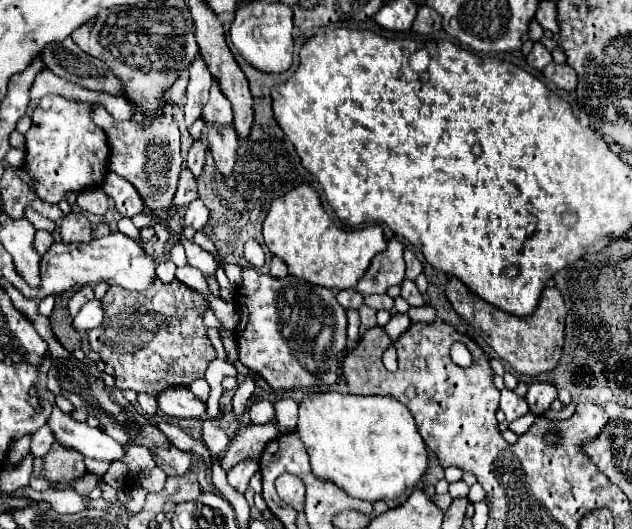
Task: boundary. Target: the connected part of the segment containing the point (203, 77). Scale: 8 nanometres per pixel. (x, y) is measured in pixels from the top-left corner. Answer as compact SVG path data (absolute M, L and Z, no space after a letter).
M195 57L195 61L189 65L189 85L187 85L187 105L185 105L185 123L191 127L191 123L201 115L203 105L209 99L209 87L211 87L211 73L209 67L201 57Z

